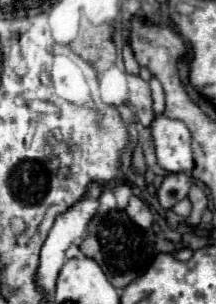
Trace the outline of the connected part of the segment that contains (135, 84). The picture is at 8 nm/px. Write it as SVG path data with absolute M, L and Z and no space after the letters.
M129 76L129 104L135 108L139 122L149 128L155 112L153 112L153 98L149 84L139 76Z

